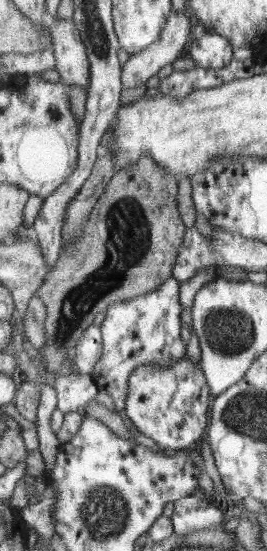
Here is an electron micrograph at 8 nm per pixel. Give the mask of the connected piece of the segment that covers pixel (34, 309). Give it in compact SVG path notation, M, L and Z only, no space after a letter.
M35 295L30 301L23 325L25 334L31 345L40 353L47 346L46 320L47 305Z

